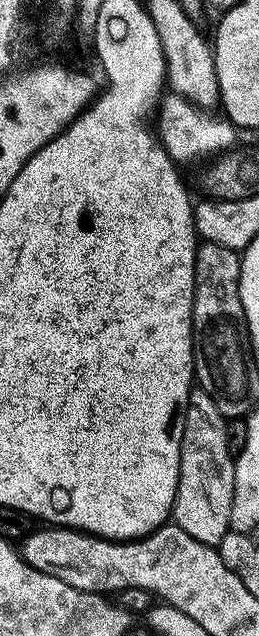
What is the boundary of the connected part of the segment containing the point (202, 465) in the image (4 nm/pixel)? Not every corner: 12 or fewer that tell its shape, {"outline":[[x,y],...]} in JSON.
{"outline":[[189,396],[172,520],[219,547],[232,530],[230,422]]}

